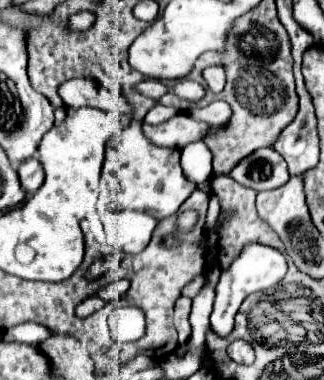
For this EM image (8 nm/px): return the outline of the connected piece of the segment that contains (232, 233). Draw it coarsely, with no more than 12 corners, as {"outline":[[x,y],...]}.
{"outline":[[214,176],[222,210],[218,248],[222,268],[250,240],[274,246],[268,224],[256,214],[256,190],[230,176]]}

